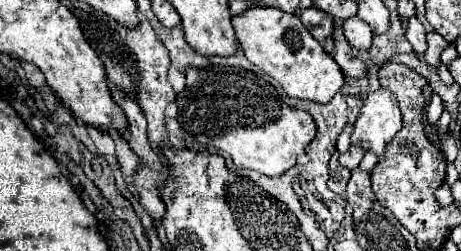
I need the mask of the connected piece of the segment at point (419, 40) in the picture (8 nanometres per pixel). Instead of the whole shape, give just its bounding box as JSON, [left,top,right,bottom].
[406,16,426,56]

